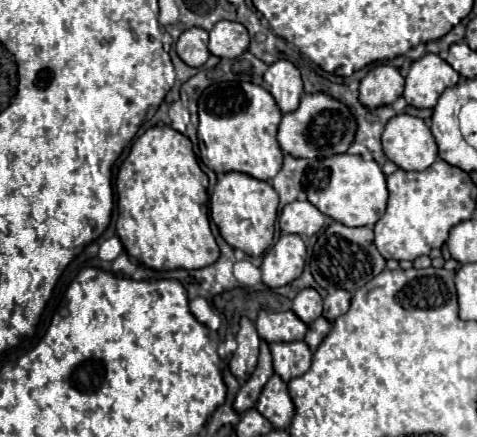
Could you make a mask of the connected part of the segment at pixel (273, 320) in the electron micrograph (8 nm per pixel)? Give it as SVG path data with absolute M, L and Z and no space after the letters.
M259 313L257 317L257 333L265 343L275 341L301 341L307 333L307 325L293 313Z

